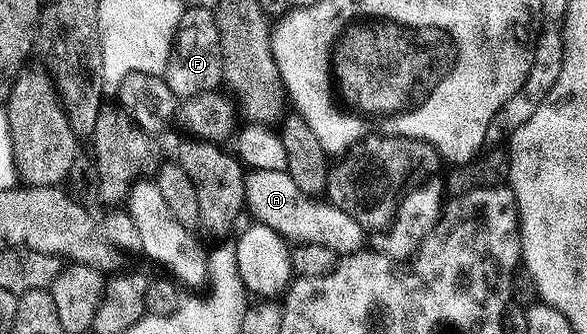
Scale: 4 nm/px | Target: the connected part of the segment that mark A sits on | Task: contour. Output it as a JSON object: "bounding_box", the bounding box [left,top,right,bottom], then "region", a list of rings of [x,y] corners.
{"bounding_box":[244,170,366,256],"region":[[[285,170],[249,171],[244,180],[244,205],[257,223],[268,225],[289,243],[322,244],[322,248],[330,248],[337,256],[356,254],[365,249],[366,231],[360,227],[358,220],[354,220],[354,216],[346,216],[346,212],[330,200],[304,194]]]}

